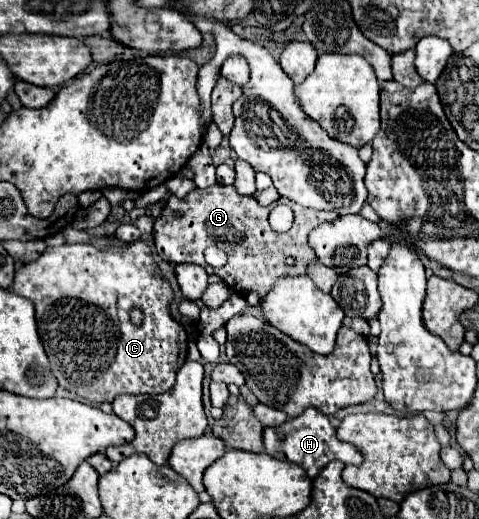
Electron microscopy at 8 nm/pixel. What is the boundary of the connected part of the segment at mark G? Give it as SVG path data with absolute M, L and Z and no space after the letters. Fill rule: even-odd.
M214 184L206 190L194 188L186 198L170 196L162 214L154 222L154 242L156 250L166 262L182 264L192 262L202 266L208 274L216 274L240 296L256 292L262 300L270 288L276 284L276 280L284 276L302 276L306 274L306 266L316 260L314 250L308 244L308 234L312 228L316 228L322 222L336 220L336 212L326 210L312 210L302 208L300 204L278 198L270 206L262 206L254 196L242 196L236 192L234 186ZM276 204L286 204L294 210L294 228L290 228L284 234L278 234L268 224L268 214ZM208 246L218 246L228 254L226 266L214 270L204 260L204 250ZM294 256L298 258L296 266L286 266L286 258Z

